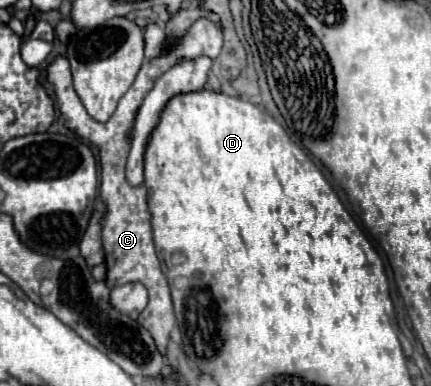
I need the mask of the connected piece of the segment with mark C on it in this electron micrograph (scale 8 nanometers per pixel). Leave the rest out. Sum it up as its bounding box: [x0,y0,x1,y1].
[48,18,222,354]

